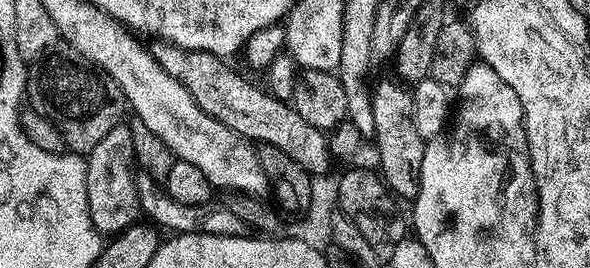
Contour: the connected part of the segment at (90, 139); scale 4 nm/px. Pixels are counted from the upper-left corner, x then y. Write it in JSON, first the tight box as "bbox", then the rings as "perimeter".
{"bbox":[26,43,125,155],"perimeter":[[[57,43],[42,53],[28,68],[26,104],[37,115],[49,119],[61,135],[64,146],[76,155],[89,155],[125,113],[125,98],[117,83],[108,79],[72,45]]]}

